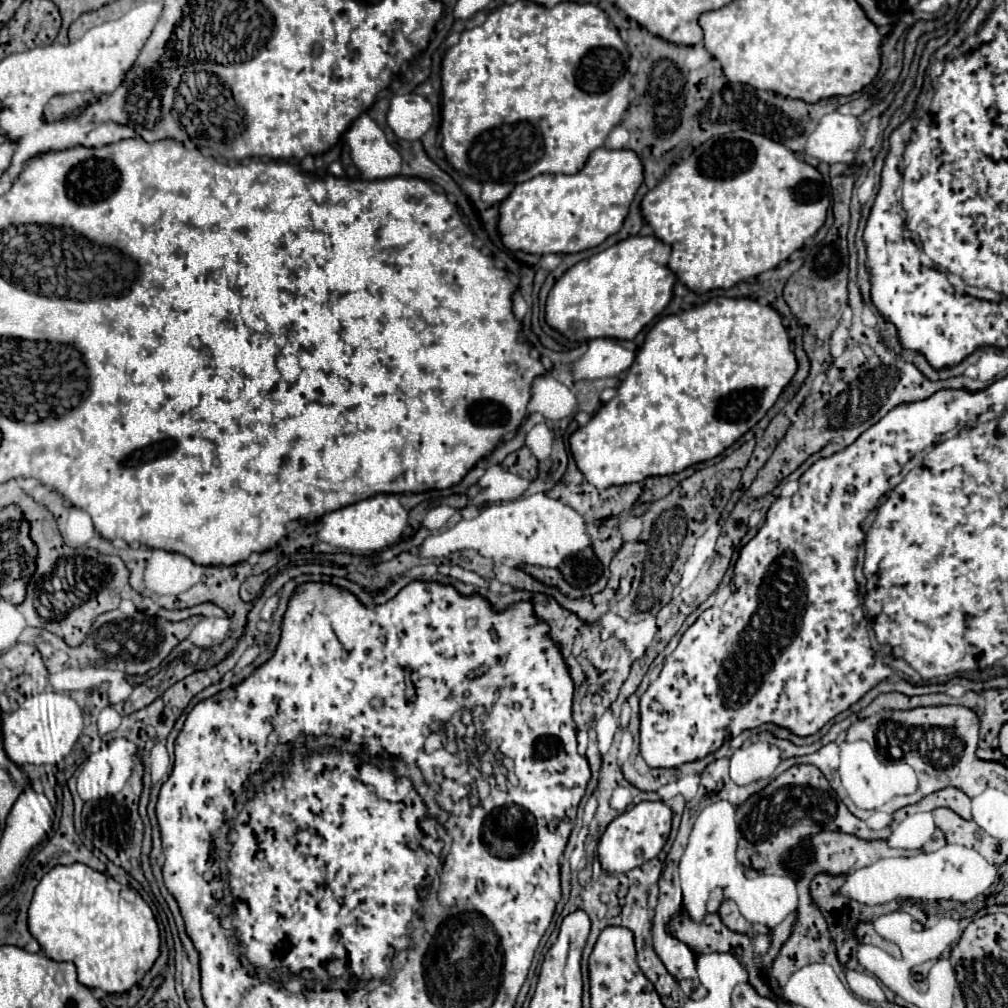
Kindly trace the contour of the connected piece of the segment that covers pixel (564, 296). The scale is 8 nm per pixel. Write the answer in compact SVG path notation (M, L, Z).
M635 235L579 261L551 289L547 297L547 323L571 341L595 337L635 339L643 327L665 311L673 297L677 277L667 267L669 255L671 245L655 235Z

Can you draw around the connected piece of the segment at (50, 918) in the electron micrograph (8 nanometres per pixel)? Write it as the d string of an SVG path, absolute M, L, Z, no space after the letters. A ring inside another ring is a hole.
M73 863L73 865L57 865L53 867L43 879L41 883L37 885L35 889L35 895L33 895L33 901L31 901L31 907L29 907L29 931L31 935L39 941L43 953L47 957L51 957L53 961L73 961L75 967L77 967L77 977L79 977L79 983L89 987L89 989L103 989L107 993L127 993L133 985L137 985L145 975L147 971L155 965L155 961L159 959L159 953L161 953L161 933L159 933L159 925L157 925L157 919L151 911L151 907L143 901L143 897L131 889L125 889L121 887L115 879L111 879L109 875L105 873L99 873L83 863Z

